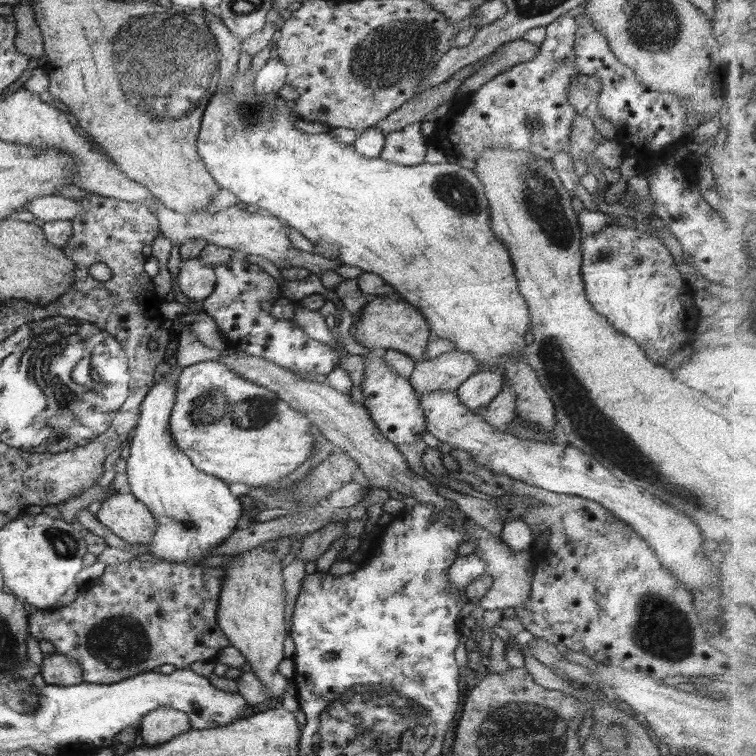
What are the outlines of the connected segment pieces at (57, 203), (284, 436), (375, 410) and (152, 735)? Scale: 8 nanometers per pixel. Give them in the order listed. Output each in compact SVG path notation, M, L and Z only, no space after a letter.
M42 195L34 197L30 203L26 203L26 210L32 212L36 219L42 219L45 222L57 220L72 220L74 215L84 213L82 204L76 200L65 198L62 195Z
M214 360L182 367L176 381L176 397L170 413L170 434L176 446L190 458L193 466L228 484L242 483L249 488L279 485L302 465L312 452L312 422L306 414L294 410L272 390L258 386Z
M370 349L366 356L362 355L362 358L364 359L364 376L357 386L362 390L362 396L366 396L365 410L369 412L380 434L394 444L414 444L422 440L422 434L426 432L426 415L409 379L390 369L381 350Z
M160 706L144 716L138 734L144 739L145 746L160 746L177 735L192 730L186 712L170 706Z

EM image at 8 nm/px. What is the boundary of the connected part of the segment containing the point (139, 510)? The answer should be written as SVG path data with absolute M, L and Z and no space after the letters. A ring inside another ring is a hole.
M116 493L106 498L96 514L96 519L115 536L130 544L144 544L153 541L154 532L158 530L156 520L148 507L139 502L132 494Z

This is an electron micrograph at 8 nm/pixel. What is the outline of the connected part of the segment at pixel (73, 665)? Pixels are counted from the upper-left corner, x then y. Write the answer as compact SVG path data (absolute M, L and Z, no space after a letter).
M58 652L44 654L40 672L48 684L76 686L76 684L84 682L83 670L79 662L75 658Z

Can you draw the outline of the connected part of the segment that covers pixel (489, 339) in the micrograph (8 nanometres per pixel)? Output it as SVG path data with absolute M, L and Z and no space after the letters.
M252 68L243 73L236 70L236 74L228 82L220 84L220 90L210 98L210 102L208 102L206 111L202 116L202 125L198 138L196 138L196 149L198 149L198 155L202 157L206 169L208 169L216 184L220 188L228 189L231 193L234 193L234 196L238 197L239 202L257 204L258 212L270 214L270 216L276 217L284 223L287 222L288 226L298 230L300 234L303 234L314 244L315 254L324 256L329 260L336 260L338 263L342 263L347 270L354 273L368 271L382 277L386 284L396 290L397 297L402 298L422 312L422 316L426 318L426 322L428 322L428 326L432 330L432 337L446 338L446 340L454 342L456 350L474 354L476 362L480 366L486 366L488 371L494 370L494 366L496 368L498 366L504 368L504 386L510 386L510 390L516 394L515 418L524 420L528 424L538 424L542 432L559 431L560 426L557 424L554 403L542 386L540 379L538 379L536 371L530 365L523 364L522 352L527 347L524 336L530 330L530 311L528 311L528 303L520 294L510 256L508 256L506 248L502 246L502 242L498 242L494 238L492 230L490 230L490 224L488 224L488 208L490 206L488 206L486 196L484 196L484 186L480 182L480 178L476 176L476 173L472 169L464 168L450 161L436 164L424 161L416 166L404 166L394 162L386 162L380 157L366 158L353 145L338 142L330 134L330 131L312 134L297 130L294 124L296 121L300 121L300 118L292 110L289 101L281 98L276 92L258 94L256 88L254 88L254 77L256 77L256 74L257 72L252 70Z

